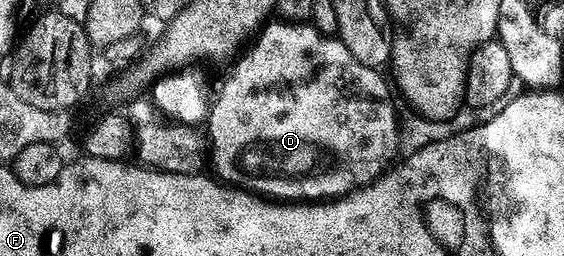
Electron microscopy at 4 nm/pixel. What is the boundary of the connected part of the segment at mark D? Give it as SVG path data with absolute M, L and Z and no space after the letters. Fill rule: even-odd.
M288 22L266 23L258 31L255 43L236 61L237 69L226 82L217 101L212 101L207 117L207 135L211 149L211 168L224 183L258 193L266 198L276 198L281 202L324 202L330 198L348 196L356 188L372 184L378 176L390 167L389 159L397 148L397 112L393 109L391 84L381 77L382 73L371 66L363 66L347 46L337 36L324 36L312 23L290 24Z

